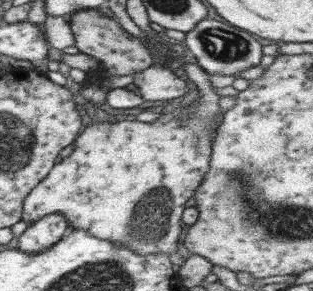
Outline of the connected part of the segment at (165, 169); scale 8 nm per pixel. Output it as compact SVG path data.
M183 63L183 70L197 87L198 99L160 114L160 118L151 123L138 120L86 123L82 133L74 138L70 155L55 163L46 177L28 192L22 202L21 220L31 223L50 213L61 213L69 228L81 229L96 239L123 243L138 255L175 255L184 203L193 197L209 168L212 133L216 133L218 127L215 117L220 114L216 103L221 97L214 94L207 73L196 63Z

